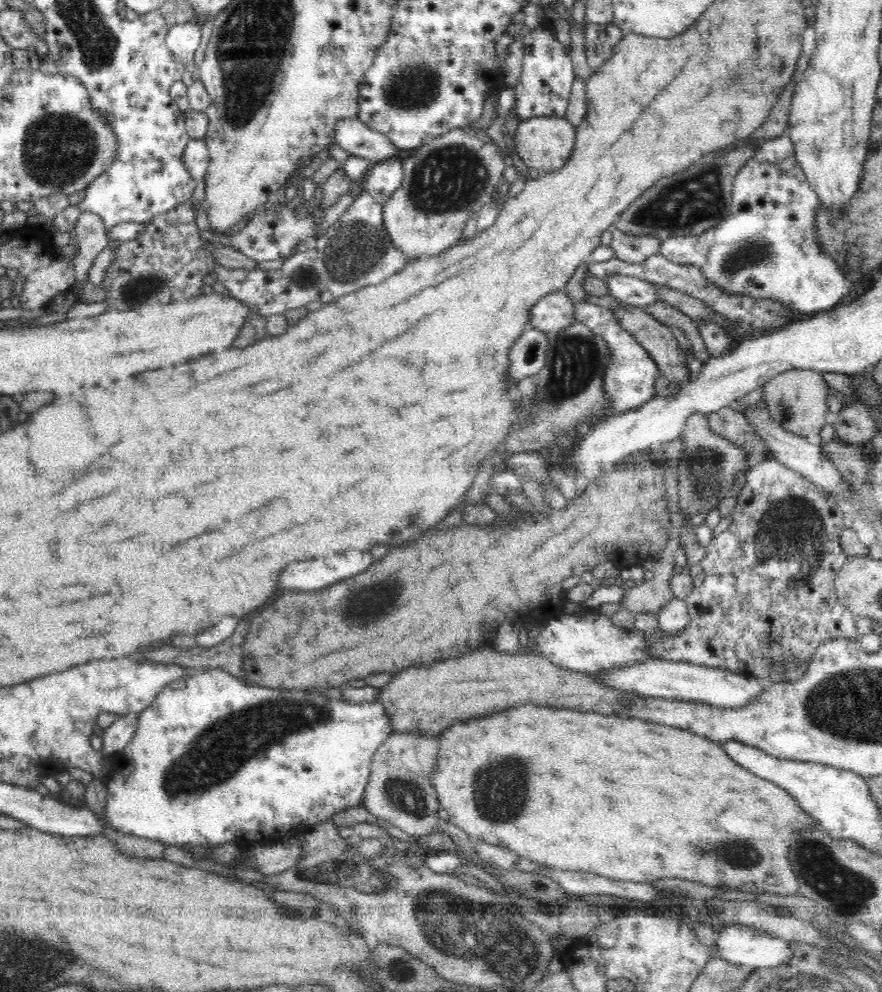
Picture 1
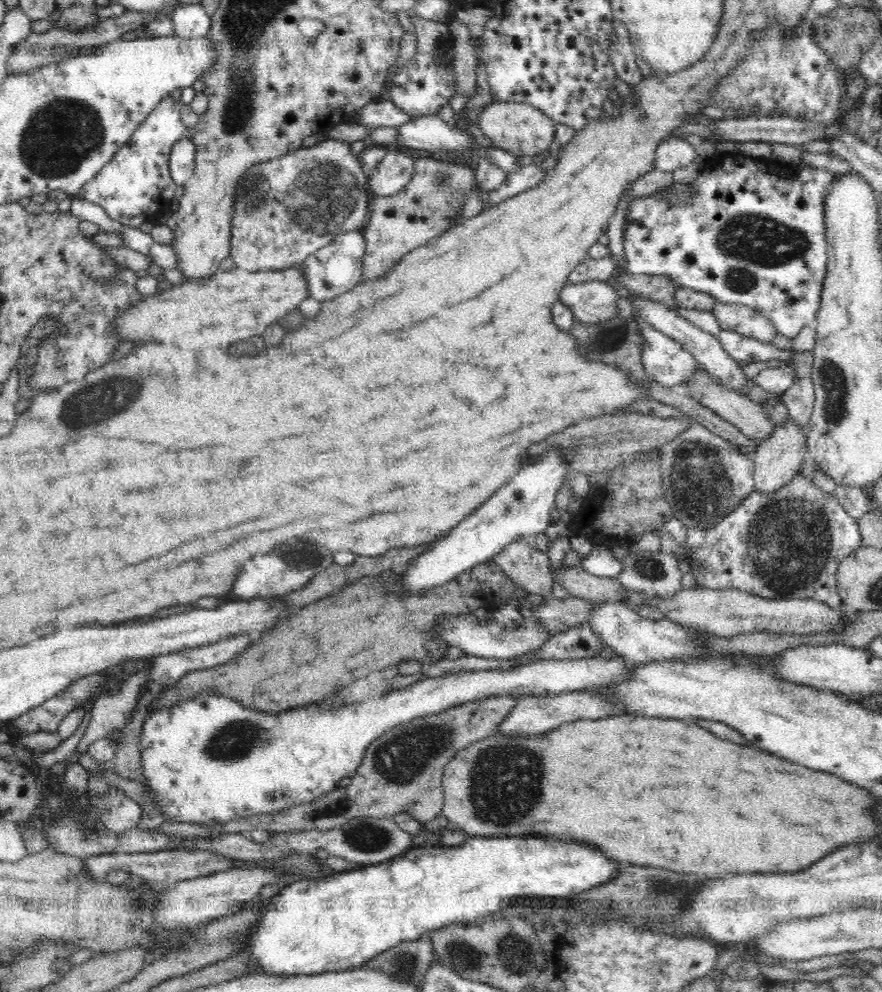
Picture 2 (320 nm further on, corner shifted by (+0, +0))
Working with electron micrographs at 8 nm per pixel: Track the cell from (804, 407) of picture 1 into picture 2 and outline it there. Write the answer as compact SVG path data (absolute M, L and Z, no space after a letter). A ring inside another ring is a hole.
M788 418L782 426L775 426L768 438L760 441L753 452L753 479L755 490L758 493L772 493L786 486L792 478L799 474L801 464L808 459L807 452L807 431L795 425L795 422Z

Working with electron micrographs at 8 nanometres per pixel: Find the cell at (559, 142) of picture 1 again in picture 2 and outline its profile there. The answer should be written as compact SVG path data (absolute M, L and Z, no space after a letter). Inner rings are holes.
M494 101L484 107L478 118L478 127L494 147L516 156L538 156L547 151L556 134L556 123L536 107L525 103Z

